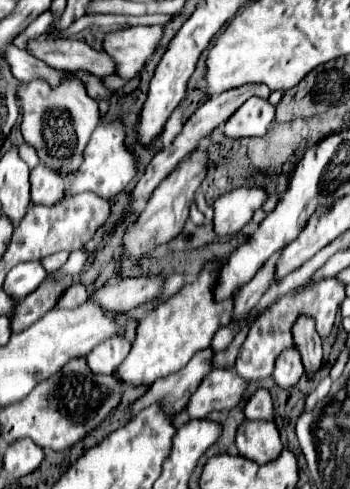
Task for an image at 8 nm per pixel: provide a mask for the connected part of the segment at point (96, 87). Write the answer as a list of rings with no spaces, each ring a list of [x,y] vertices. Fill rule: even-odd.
[[[77,71],[77,75],[79,75],[79,79],[83,79],[83,83],[85,83],[89,95],[91,95],[93,99],[109,99],[111,91],[103,87],[103,83],[101,83],[99,77],[93,77],[93,75],[85,73],[85,71]]]

